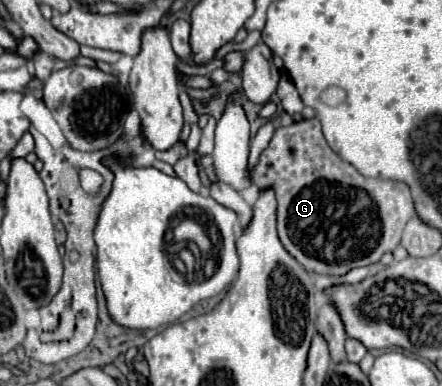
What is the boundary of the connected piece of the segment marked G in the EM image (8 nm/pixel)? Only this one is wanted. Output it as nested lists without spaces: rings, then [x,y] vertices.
[[[301,119],[299,123],[291,123],[289,127],[279,127],[269,143],[269,147],[261,153],[259,157],[259,163],[257,167],[253,169],[253,183],[259,187],[259,189],[265,189],[265,187],[273,187],[275,189],[275,195],[277,195],[277,231],[279,231],[279,239],[283,243],[283,247],[307,269],[307,271],[313,271],[313,273],[325,273],[325,275],[345,275],[349,269],[353,267],[361,267],[361,265],[371,265],[371,263],[379,263],[381,255],[385,251],[393,251],[401,239],[401,231],[405,227],[405,223],[413,217],[415,209],[413,209],[413,199],[411,199],[411,191],[405,183],[401,181],[387,181],[387,179],[379,179],[379,177],[365,177],[361,175],[351,163],[343,161],[325,141],[323,133],[321,133],[321,125],[317,123],[317,119]]]

